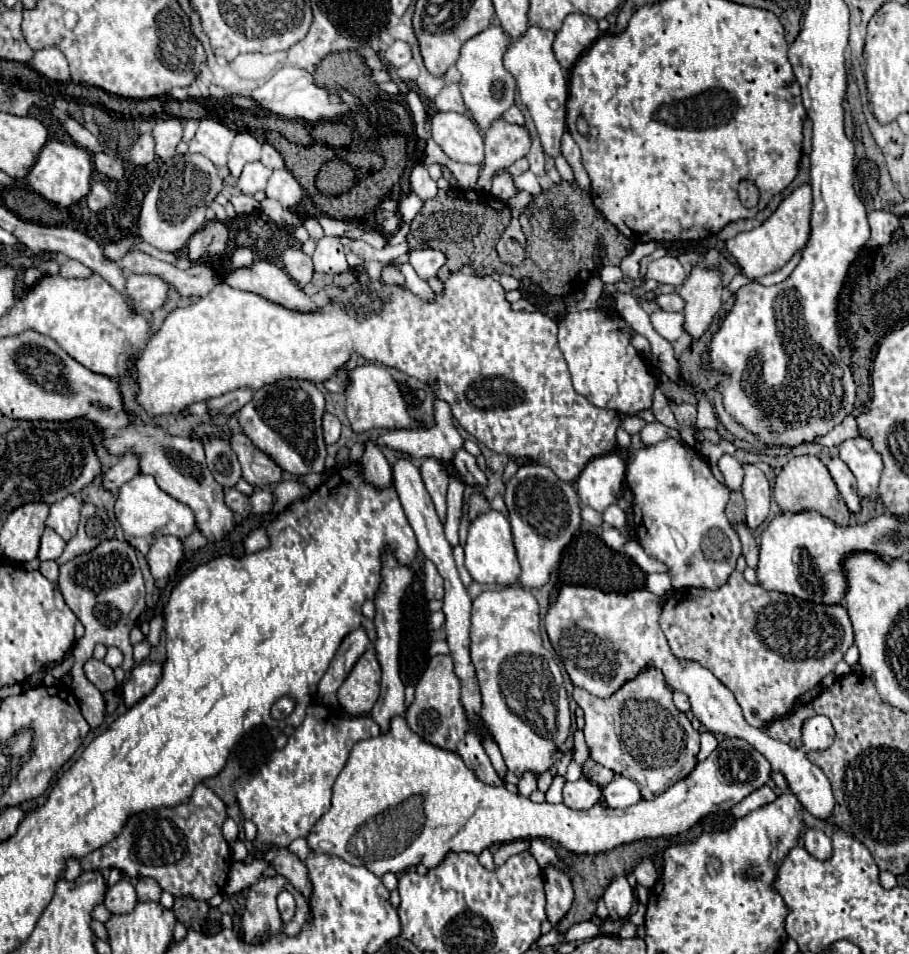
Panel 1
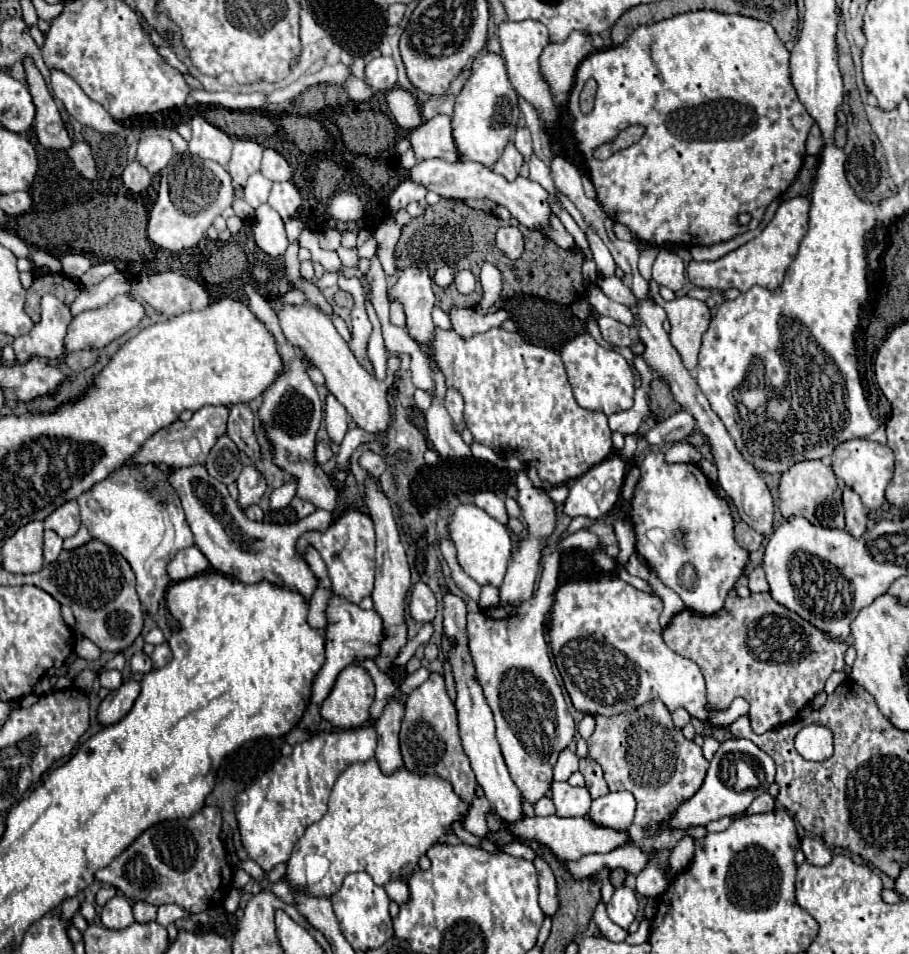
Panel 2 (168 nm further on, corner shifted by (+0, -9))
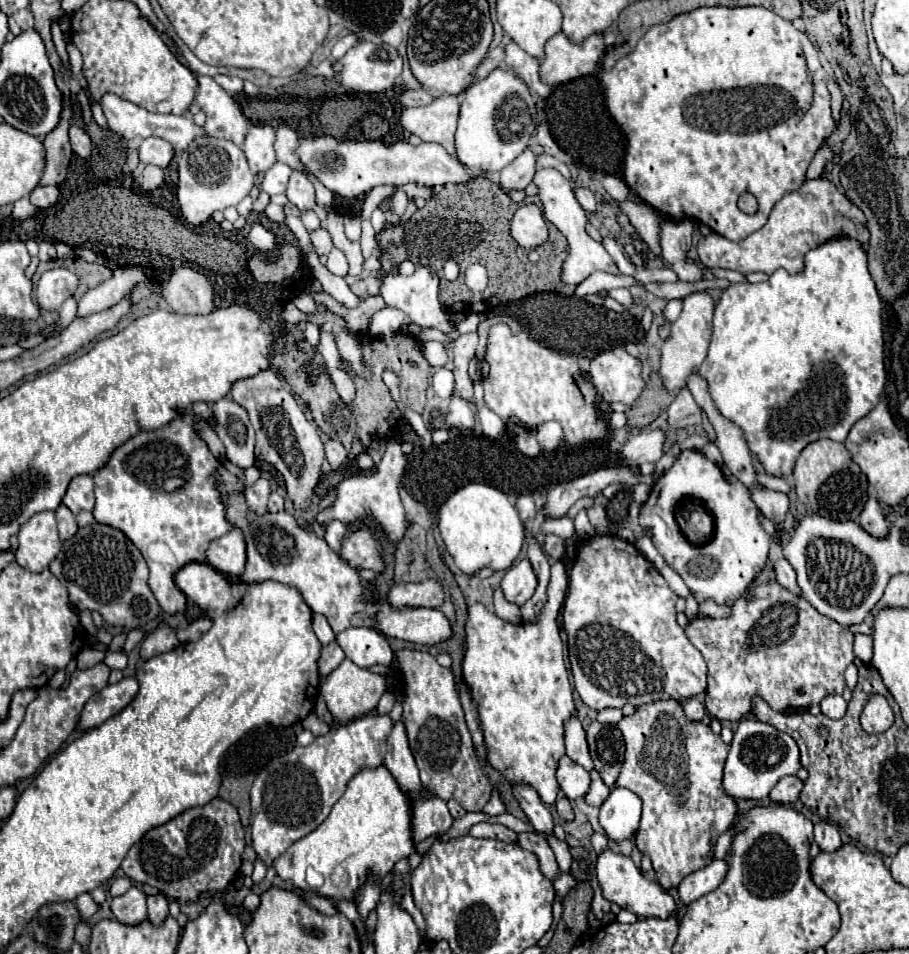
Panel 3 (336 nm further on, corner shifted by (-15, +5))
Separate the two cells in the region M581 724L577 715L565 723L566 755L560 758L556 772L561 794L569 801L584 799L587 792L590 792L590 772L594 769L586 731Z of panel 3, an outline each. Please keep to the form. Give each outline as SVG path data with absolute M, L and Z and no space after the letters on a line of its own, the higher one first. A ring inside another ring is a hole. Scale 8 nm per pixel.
M577 715L571 717L565 723L564 742L566 756L571 758L573 762L583 766L587 772L591 772L594 769L594 763L589 752L586 731L581 724L582 722L580 722Z
M566 755L559 760L556 777L561 794L564 794L569 801L584 799L587 792L590 792L590 772Z

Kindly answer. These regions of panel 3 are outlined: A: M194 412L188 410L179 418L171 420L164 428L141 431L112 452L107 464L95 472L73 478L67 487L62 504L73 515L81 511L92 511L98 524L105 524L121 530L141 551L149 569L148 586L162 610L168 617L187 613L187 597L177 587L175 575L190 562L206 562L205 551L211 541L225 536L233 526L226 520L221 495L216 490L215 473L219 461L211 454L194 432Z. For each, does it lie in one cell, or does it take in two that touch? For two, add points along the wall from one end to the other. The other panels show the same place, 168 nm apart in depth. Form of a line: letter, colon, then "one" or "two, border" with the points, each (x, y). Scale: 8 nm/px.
A: two, border (93, 475), (94, 506), (92, 510)

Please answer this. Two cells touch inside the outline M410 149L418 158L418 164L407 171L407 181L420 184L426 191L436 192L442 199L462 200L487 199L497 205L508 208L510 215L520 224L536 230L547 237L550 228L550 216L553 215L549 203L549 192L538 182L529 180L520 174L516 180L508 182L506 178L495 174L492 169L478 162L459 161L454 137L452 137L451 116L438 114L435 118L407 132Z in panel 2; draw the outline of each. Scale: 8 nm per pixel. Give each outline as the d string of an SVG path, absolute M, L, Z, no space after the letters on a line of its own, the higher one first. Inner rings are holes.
M438 114L435 118L407 132L410 149L418 160L442 159L458 162L459 154L452 137L451 116Z
M442 159L419 160L418 164L407 171L407 181L420 184L426 191L436 192L442 199L462 200L487 199L497 205L508 208L510 215L520 224L536 230L547 237L550 228L550 216L553 215L549 203L549 192L538 182L529 180L520 174L516 180L508 182L506 178L495 174L492 169L478 162L446 162Z

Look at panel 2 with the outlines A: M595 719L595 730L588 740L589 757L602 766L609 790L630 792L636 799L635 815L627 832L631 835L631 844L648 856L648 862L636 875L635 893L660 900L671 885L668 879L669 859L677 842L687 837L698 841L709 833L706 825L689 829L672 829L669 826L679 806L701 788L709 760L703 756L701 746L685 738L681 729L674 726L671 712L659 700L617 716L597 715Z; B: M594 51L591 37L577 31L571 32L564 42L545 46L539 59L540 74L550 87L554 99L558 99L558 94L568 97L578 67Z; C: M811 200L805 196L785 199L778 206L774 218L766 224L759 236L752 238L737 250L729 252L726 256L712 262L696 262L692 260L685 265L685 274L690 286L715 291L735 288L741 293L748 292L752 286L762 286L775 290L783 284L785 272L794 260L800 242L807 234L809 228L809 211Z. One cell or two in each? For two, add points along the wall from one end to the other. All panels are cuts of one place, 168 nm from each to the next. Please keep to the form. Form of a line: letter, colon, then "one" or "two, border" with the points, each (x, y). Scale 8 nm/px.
A: one
B: one
C: one

